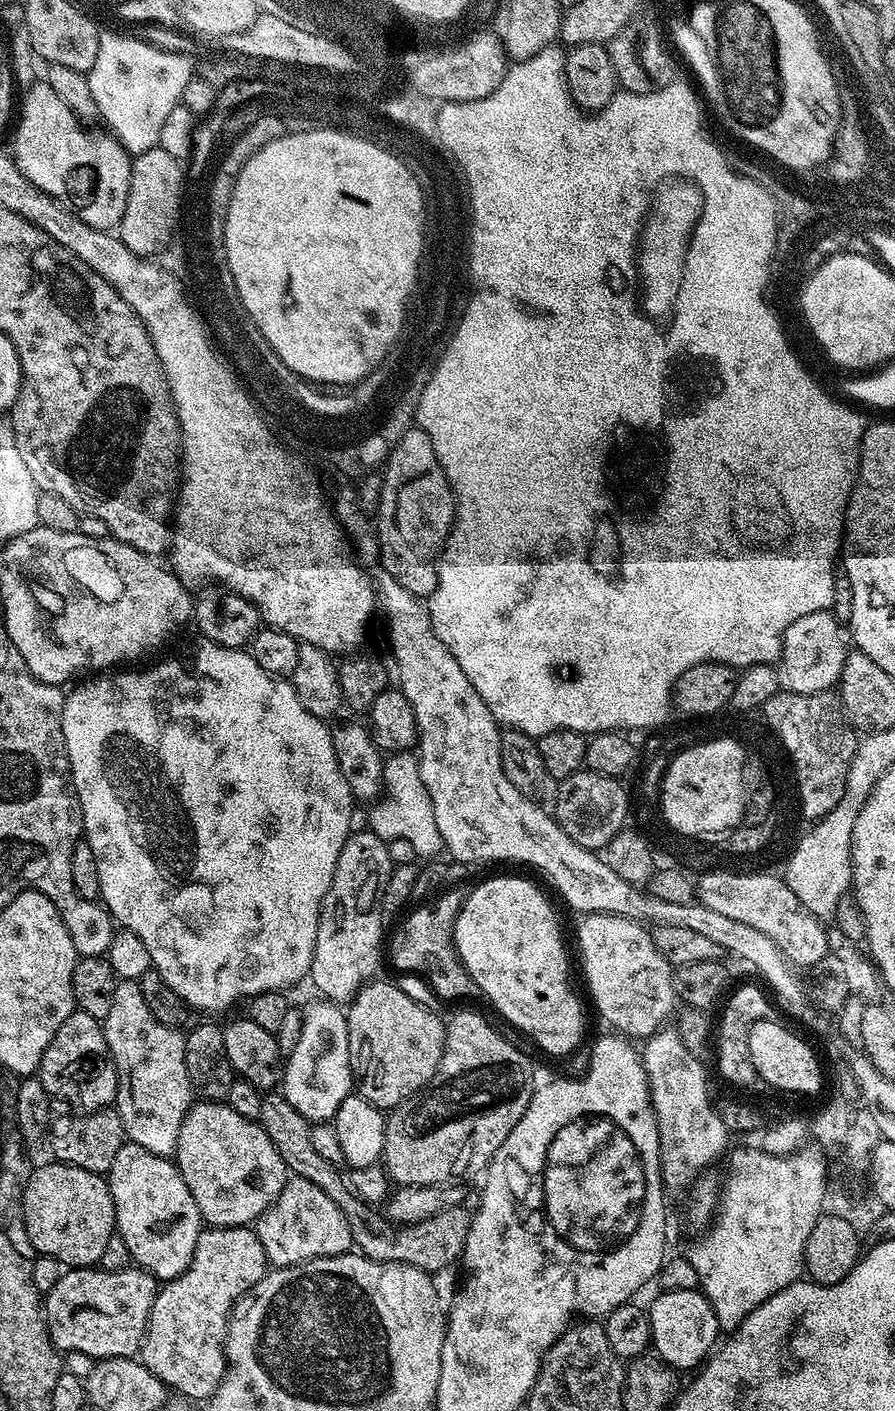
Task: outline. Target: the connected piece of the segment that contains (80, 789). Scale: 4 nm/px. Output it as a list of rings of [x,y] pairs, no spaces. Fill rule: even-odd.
[[[201,639],[197,648],[189,650],[185,656],[177,660],[164,660],[153,668],[144,668],[141,672],[124,672],[128,670],[112,670],[107,674],[96,674],[85,684],[80,684],[64,698],[64,709],[62,710],[62,734],[64,735],[64,748],[68,752],[68,770],[72,778],[72,787],[76,789],[76,797],[80,800],[80,809],[84,819],[83,839],[94,850],[94,862],[98,862],[98,882],[100,883],[100,900],[108,913],[112,915],[113,921],[121,929],[138,934],[150,950],[152,967],[156,973],[194,1010],[204,1012],[224,1012],[231,1004],[243,1001],[254,994],[263,992],[278,992],[288,990],[291,984],[296,984],[300,979],[307,977],[312,970],[312,959],[314,958],[314,946],[318,938],[318,922],[320,911],[324,905],[326,894],[330,890],[330,882],[334,882],[334,870],[338,866],[338,854],[342,854],[342,846],[348,841],[349,830],[354,823],[352,816],[352,804],[354,797],[350,786],[346,786],[346,778],[342,778],[342,770],[338,770],[338,758],[334,758],[334,742],[329,725],[319,720],[302,702],[298,702],[298,694],[294,694],[291,683],[287,679],[277,678],[266,674],[258,662],[254,662],[251,651],[238,648],[227,648],[218,646],[213,640]]]

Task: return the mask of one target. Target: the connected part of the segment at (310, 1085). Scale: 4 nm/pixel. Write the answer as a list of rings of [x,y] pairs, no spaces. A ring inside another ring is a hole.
[[[316,998],[308,1009],[303,1009],[300,1037],[282,1064],[282,1091],[287,1101],[311,1123],[331,1121],[345,1098],[353,1095],[348,1017],[339,1003]]]

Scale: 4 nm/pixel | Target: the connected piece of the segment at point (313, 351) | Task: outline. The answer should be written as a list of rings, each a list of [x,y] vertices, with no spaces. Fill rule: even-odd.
[[[302,134],[295,135],[293,140],[278,138],[272,142],[272,148],[262,147],[262,150],[258,150],[258,154],[246,162],[242,174],[238,174],[225,218],[224,244],[230,274],[242,306],[289,370],[320,386],[355,385],[383,362],[386,341],[392,340],[394,330],[400,323],[399,311],[402,310],[408,283],[416,266],[416,188],[408,188],[408,176],[400,172],[400,164],[382,155],[377,148],[361,146],[357,140],[333,136],[307,138]]]

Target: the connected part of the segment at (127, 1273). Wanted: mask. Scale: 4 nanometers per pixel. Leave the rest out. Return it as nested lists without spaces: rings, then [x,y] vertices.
[[[99,1266],[65,1271],[42,1300],[48,1337],[61,1353],[81,1351],[97,1361],[112,1356],[135,1357],[144,1342],[148,1315],[158,1291],[155,1276],[139,1266],[106,1272]]]

